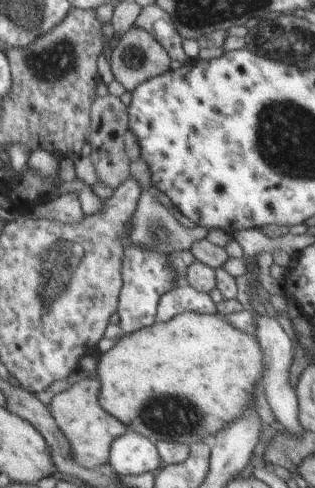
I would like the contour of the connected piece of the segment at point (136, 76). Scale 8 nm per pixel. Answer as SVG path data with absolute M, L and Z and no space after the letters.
M135 25L129 31L119 35L110 48L108 57L114 78L125 87L126 91L131 92L148 79L169 71L172 61L165 48L153 35L149 35L147 31L135 27Z

